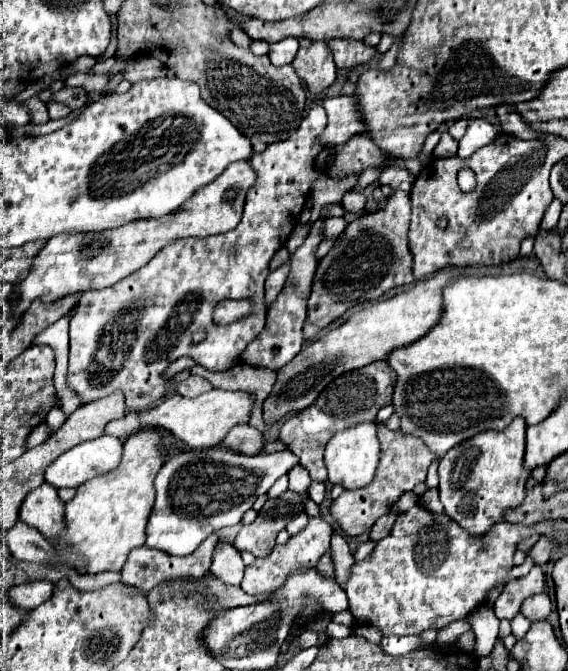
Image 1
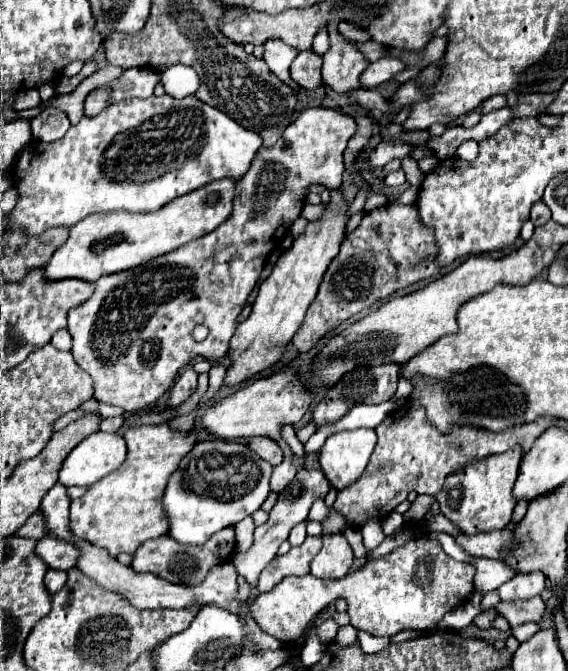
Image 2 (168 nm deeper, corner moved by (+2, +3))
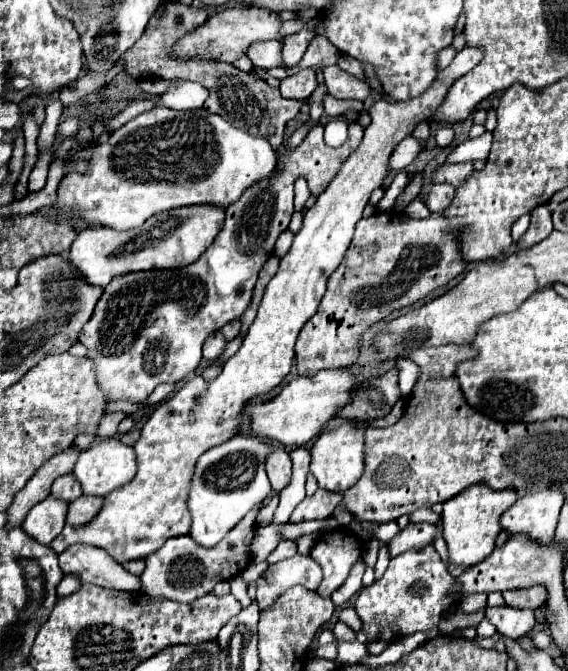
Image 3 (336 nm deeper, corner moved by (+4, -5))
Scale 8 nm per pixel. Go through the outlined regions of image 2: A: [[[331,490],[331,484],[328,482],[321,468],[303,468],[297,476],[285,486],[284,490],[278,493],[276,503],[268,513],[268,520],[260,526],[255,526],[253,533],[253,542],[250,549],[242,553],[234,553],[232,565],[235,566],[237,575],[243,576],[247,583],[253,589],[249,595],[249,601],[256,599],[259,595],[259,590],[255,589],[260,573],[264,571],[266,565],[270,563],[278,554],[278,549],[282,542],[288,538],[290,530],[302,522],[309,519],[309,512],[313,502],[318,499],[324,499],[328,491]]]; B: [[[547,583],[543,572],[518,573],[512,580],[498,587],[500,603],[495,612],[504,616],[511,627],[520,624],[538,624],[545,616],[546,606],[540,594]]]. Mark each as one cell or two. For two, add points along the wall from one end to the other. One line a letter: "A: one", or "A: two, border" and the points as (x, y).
A: one
B: two, border (539, 595), (533, 595), (529, 598), (515, 598), (511, 601), (501, 601)

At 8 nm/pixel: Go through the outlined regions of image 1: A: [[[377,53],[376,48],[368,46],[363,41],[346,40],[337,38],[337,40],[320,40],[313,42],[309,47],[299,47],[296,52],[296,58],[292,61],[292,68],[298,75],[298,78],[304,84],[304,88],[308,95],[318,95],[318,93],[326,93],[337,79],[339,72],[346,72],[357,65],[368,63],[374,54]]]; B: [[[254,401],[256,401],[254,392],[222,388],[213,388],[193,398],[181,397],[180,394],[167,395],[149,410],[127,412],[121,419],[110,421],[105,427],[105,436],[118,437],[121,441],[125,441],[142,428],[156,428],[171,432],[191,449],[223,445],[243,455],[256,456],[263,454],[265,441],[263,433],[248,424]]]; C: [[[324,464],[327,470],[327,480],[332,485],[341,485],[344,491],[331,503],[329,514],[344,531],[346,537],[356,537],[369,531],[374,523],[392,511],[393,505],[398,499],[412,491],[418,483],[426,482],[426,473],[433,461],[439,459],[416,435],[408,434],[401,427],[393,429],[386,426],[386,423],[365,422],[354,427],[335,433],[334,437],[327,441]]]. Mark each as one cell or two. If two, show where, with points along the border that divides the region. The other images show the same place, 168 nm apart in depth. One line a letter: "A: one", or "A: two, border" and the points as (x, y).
A: two, border (327, 40), (326, 44), (329, 53), (335, 67), (339, 71)
B: two, border (247, 424), (236, 424), (225, 435), (222, 444)
C: two, border (377, 423), (375, 429), (379, 445), (379, 459), (372, 480), (359, 488), (344, 490)

